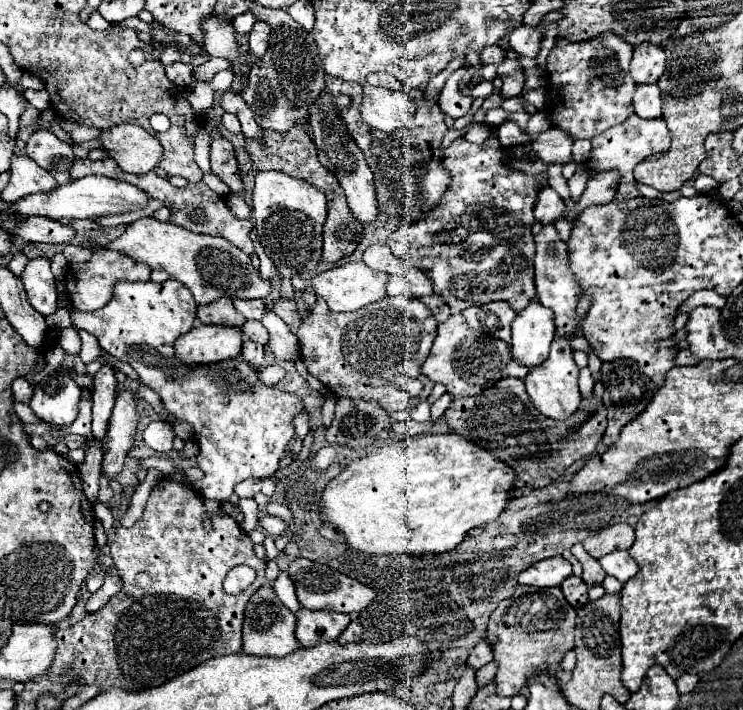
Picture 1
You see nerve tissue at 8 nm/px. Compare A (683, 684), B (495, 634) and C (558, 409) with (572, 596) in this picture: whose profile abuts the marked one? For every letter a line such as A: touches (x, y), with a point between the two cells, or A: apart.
A: apart
B: touches (566, 599)
C: apart

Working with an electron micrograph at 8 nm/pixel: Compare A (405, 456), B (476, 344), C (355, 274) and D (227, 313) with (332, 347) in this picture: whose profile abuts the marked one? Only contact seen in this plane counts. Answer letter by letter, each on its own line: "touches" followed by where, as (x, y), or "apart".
A: apart
B: touches (427, 356)
C: touches (347, 311)
D: apart

